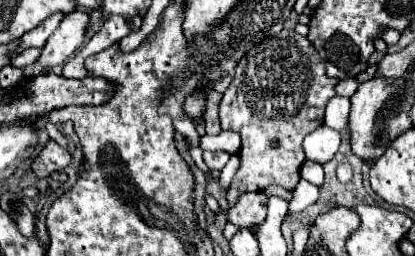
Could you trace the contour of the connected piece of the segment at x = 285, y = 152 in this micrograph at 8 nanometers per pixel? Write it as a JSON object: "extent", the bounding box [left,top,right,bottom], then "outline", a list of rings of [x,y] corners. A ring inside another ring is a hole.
{"extent":[219,30,339,206],"outline":[[[283,30],[279,32],[279,36],[271,36],[255,44],[255,48],[251,48],[251,52],[247,52],[247,56],[239,60],[233,80],[219,104],[221,130],[233,130],[241,134],[241,150],[239,150],[241,164],[233,176],[231,188],[227,190],[229,206],[233,206],[243,192],[261,192],[271,184],[283,186],[287,190],[293,190],[297,186],[299,168],[305,160],[301,142],[309,132],[323,126],[323,112],[327,102],[335,96],[333,88],[337,82],[339,80],[325,76],[323,60],[317,56],[311,42],[299,36],[295,30]],[[271,142],[277,142],[277,146],[273,148]]]}

